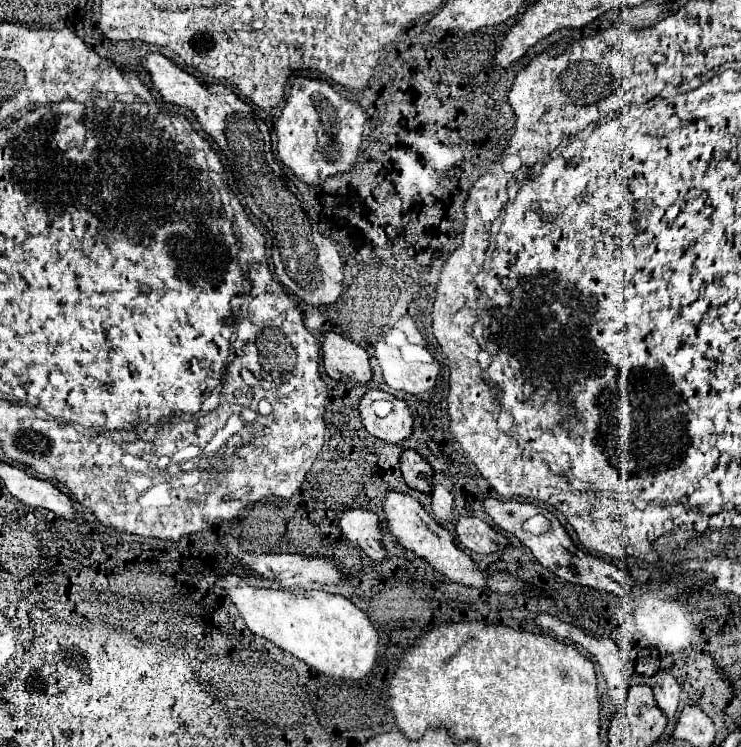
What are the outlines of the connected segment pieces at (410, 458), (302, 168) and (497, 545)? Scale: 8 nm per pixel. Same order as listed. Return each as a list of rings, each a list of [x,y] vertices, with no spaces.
[[[404,450],[400,456],[400,470],[406,480],[406,484],[418,492],[430,492],[432,490],[432,468],[430,464],[416,452],[416,450]]]
[[[298,76],[276,122],[278,158],[306,184],[320,184],[328,176],[352,168],[362,142],[364,122],[366,110],[358,102],[344,98],[326,80]]]
[[[460,516],[456,520],[454,536],[458,538],[460,544],[464,544],[468,550],[478,554],[498,552],[508,544],[508,540],[500,532],[496,532],[484,520],[472,516]]]

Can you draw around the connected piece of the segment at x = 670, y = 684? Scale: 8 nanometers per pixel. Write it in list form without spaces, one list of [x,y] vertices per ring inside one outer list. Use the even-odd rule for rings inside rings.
[[[662,674],[660,680],[654,686],[654,698],[660,706],[660,710],[672,720],[678,712],[678,700],[680,700],[680,686],[672,674]]]

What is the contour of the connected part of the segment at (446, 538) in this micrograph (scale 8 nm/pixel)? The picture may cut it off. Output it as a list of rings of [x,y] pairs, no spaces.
[[[388,490],[386,496],[384,496],[384,506],[382,506],[380,520],[382,520],[382,524],[386,524],[388,532],[396,538],[396,542],[402,548],[406,548],[406,550],[414,552],[416,556],[424,558],[434,570],[446,574],[454,582],[468,584],[468,586],[474,586],[474,588],[488,586],[488,588],[498,590],[498,592],[512,592],[512,590],[522,592],[526,588],[524,582],[516,580],[514,576],[510,576],[506,572],[496,572],[496,574],[480,572],[476,568],[476,564],[454,544],[454,536],[448,530],[444,530],[442,526],[438,526],[438,522],[428,516],[428,512],[420,506],[420,502],[416,502],[408,494],[398,494],[394,490]]]

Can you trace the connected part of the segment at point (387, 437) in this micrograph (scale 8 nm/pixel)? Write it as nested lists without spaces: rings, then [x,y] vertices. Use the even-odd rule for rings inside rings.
[[[370,388],[360,398],[360,416],[368,434],[384,442],[402,442],[412,432],[412,416],[406,402],[376,388]]]

